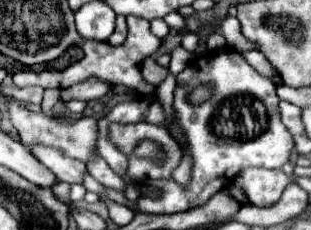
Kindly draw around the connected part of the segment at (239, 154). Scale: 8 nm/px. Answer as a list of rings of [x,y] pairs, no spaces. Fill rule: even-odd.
[[[227,49],[227,51],[217,51],[205,59],[195,61],[193,65],[187,63],[187,67],[177,75],[177,87],[175,87],[175,111],[177,111],[177,123],[181,125],[187,145],[189,145],[189,153],[193,157],[193,177],[191,183],[187,187],[175,183],[175,181],[151,181],[149,185],[159,187],[161,189],[161,197],[159,199],[149,199],[149,197],[141,197],[137,201],[137,211],[141,213],[179,213],[179,211],[187,211],[191,207],[199,207],[203,203],[207,203],[207,199],[221,191],[225,187],[225,177],[233,179],[239,169],[245,167],[263,167],[268,169],[280,169],[287,163],[287,159],[291,157],[291,149],[293,149],[293,139],[289,135],[289,131],[285,129],[285,125],[281,123],[279,117],[279,97],[275,93],[277,85],[271,79],[261,77],[237,51]],[[201,85],[211,85],[211,97],[209,101],[203,101],[201,105],[193,105],[189,99],[191,91],[195,87]]]

